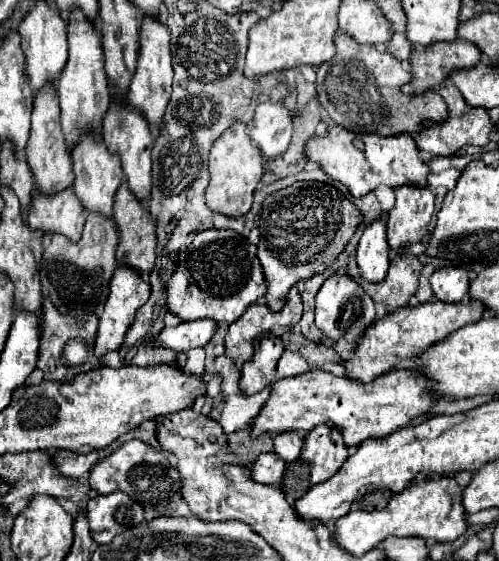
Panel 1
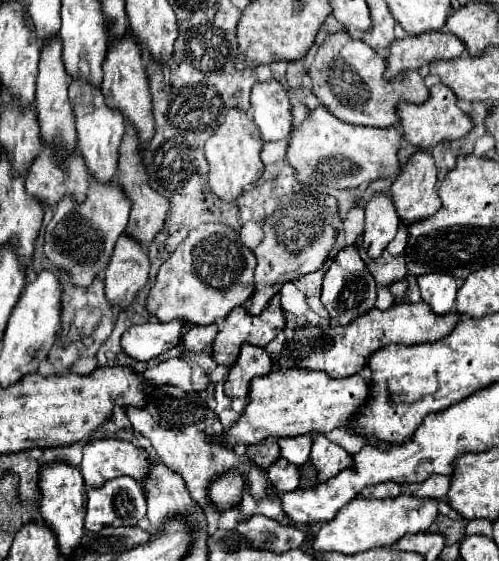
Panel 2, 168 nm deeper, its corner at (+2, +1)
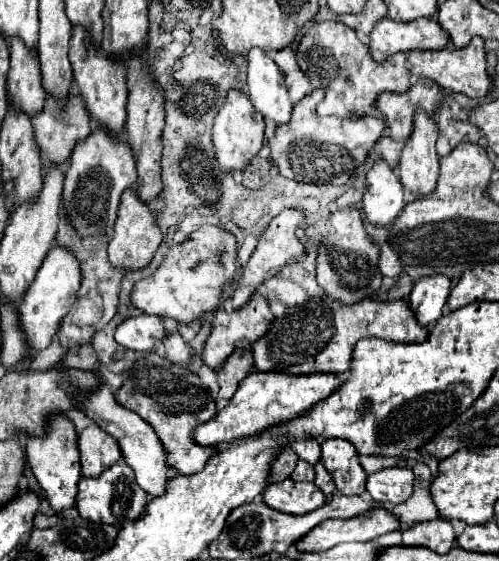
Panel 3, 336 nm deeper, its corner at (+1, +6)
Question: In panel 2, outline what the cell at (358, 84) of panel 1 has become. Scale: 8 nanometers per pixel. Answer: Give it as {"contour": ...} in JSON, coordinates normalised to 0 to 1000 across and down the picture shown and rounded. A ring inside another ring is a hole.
{"contour":[[[677,57],[657,64],[629,100],[629,111],[617,125],[625,139],[625,157],[637,178],[685,217],[713,221],[713,225],[754,225],[754,228],[782,228],[798,225],[798,185],[826,182],[850,185],[862,175],[862,164],[850,150],[842,128],[810,128],[798,143],[774,143],[774,103],[758,100],[749,86],[741,86],[725,71],[709,71],[697,57]]]}

